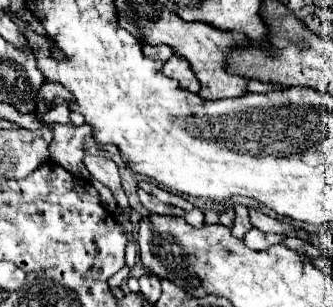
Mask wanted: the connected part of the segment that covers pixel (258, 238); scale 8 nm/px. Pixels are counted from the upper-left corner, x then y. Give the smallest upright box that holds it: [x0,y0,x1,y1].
[244,227,284,251]

